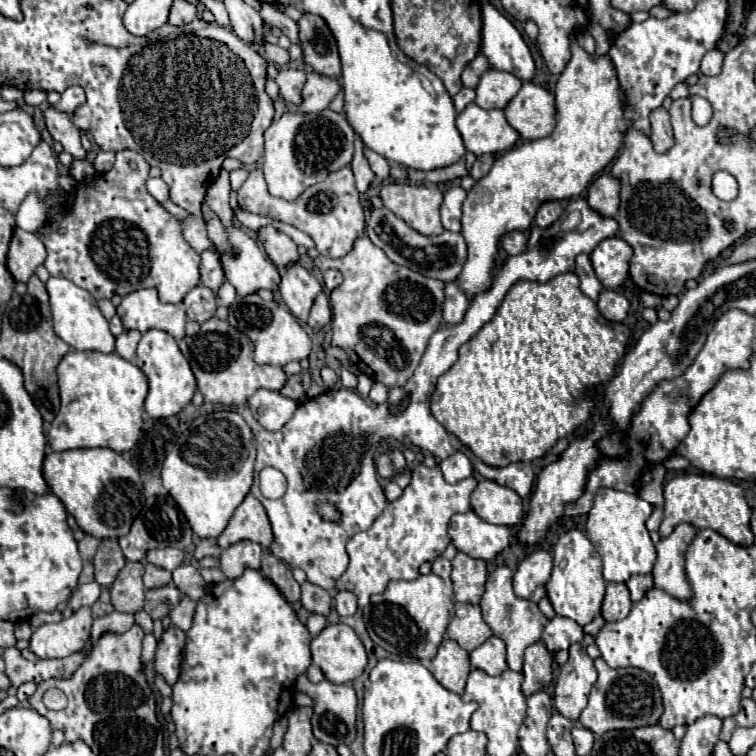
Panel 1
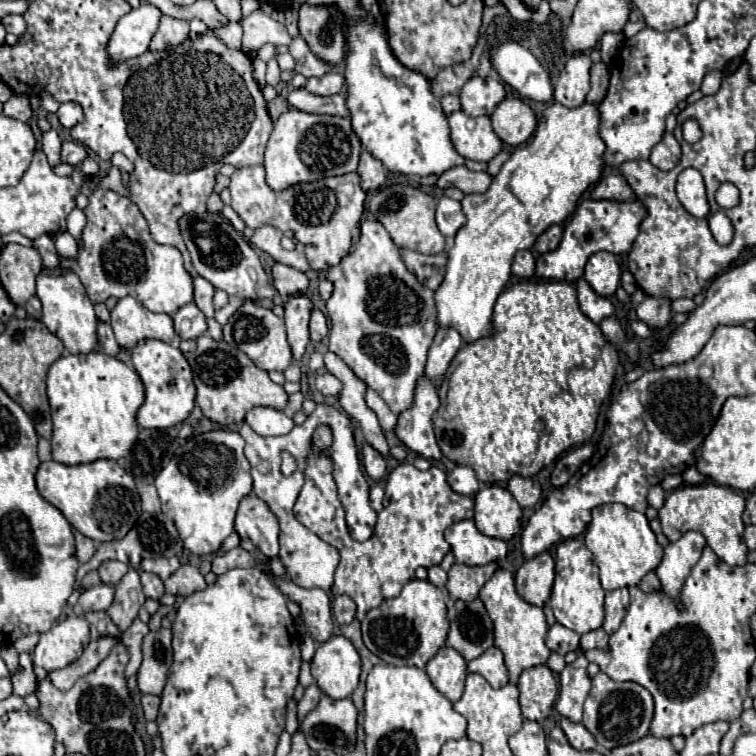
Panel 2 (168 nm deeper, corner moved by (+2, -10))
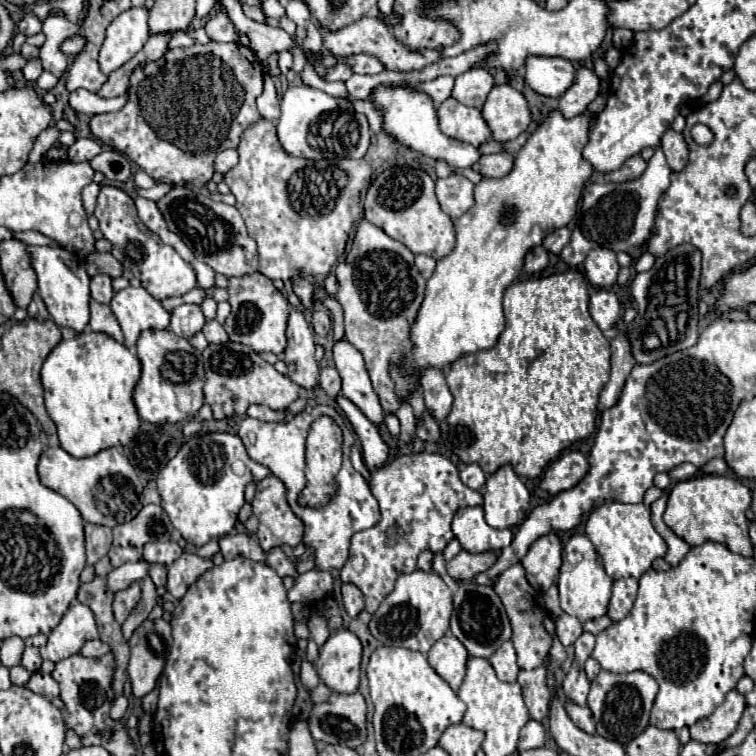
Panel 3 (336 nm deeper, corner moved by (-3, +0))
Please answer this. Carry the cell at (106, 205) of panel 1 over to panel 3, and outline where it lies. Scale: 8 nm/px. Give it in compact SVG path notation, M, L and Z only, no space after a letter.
M101 186L95 206L95 218L99 220L99 228L103 238L111 242L111 254L133 272L135 278L141 280L141 286L157 300L165 300L171 296L183 296L197 286L193 268L177 254L177 250L165 244L152 233L138 218L133 198L115 186Z

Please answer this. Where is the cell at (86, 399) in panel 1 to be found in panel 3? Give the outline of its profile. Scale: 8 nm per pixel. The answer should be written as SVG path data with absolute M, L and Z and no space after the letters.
M81 332L71 340L59 342L47 356L41 368L41 380L45 388L45 408L57 426L61 448L75 458L93 456L105 448L125 446L139 432L139 416L133 402L133 392L141 376L139 358L123 344L115 342L103 332Z

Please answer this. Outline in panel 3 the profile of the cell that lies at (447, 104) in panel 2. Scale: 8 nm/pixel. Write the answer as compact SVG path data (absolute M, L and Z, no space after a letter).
M439 76L439 78L431 80L431 82L423 82L419 86L419 90L427 92L435 100L435 104L441 104L451 96L453 86L455 86L455 78L453 76Z

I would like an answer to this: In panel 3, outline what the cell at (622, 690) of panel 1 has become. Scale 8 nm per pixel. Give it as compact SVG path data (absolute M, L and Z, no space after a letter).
M601 670L597 678L591 682L591 692L587 700L593 712L593 718L597 722L597 734L607 740L621 742L623 746L631 742L649 726L649 714L651 714L657 690L659 690L657 682L645 672L615 674L615 672Z

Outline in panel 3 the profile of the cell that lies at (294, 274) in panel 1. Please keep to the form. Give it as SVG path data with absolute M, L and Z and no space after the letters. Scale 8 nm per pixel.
M291 310L287 324L287 348L285 364L289 366L289 378L303 388L313 388L317 384L319 366L315 362L315 342L313 328L301 310Z

